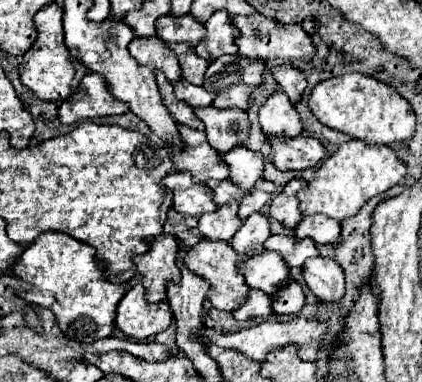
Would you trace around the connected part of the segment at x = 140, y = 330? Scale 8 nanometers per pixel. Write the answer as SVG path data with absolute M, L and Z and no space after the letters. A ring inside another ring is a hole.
M133 286L117 306L115 324L127 336L135 340L147 340L149 336L167 330L171 320L173 312L169 310L169 304L165 300L151 304L145 300L145 288Z

